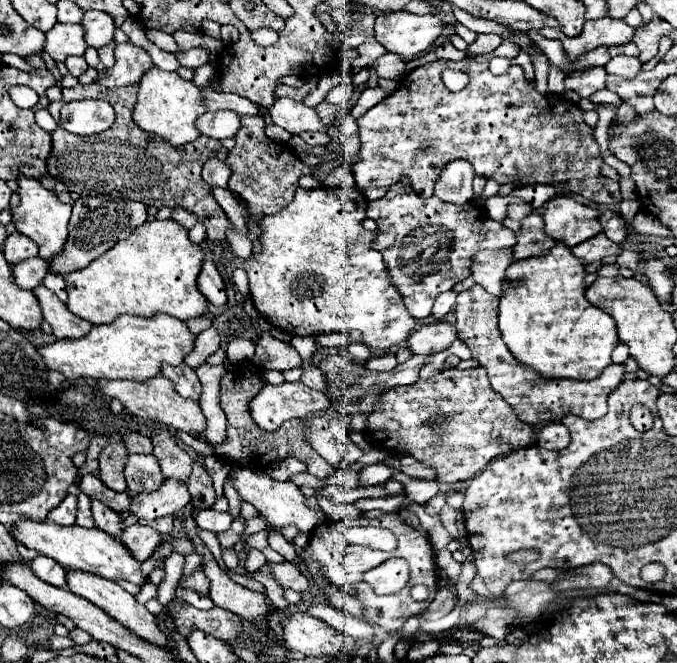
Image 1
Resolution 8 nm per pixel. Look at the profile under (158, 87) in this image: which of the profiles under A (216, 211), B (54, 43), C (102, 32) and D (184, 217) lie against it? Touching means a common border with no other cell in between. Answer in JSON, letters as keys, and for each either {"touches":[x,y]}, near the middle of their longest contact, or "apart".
{"A":{"touches":[155,132]},"B":"apart","C":"apart","D":"apart"}

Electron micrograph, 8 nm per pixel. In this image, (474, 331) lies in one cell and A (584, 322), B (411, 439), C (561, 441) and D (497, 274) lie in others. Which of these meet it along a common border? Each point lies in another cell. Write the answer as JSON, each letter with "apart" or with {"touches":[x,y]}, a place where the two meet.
{"A":{"touches":[531,367]},"B":{"touches":[504,397]},"C":{"touches":[554,421]},"D":{"touches":[487,290]}}

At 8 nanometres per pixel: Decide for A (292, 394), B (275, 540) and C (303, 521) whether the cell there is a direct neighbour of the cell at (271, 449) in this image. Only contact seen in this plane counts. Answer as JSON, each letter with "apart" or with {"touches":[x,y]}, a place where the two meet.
{"A":{"touches":[258,424]},"B":"apart","C":{"touches":[251,468]}}

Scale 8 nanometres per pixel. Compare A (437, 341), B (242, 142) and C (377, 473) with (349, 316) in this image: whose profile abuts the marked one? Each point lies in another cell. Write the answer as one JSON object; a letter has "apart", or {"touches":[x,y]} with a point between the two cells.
{"A":{"touches":[409,335]},"B":{"touches":[283,207]},"C":"apart"}

